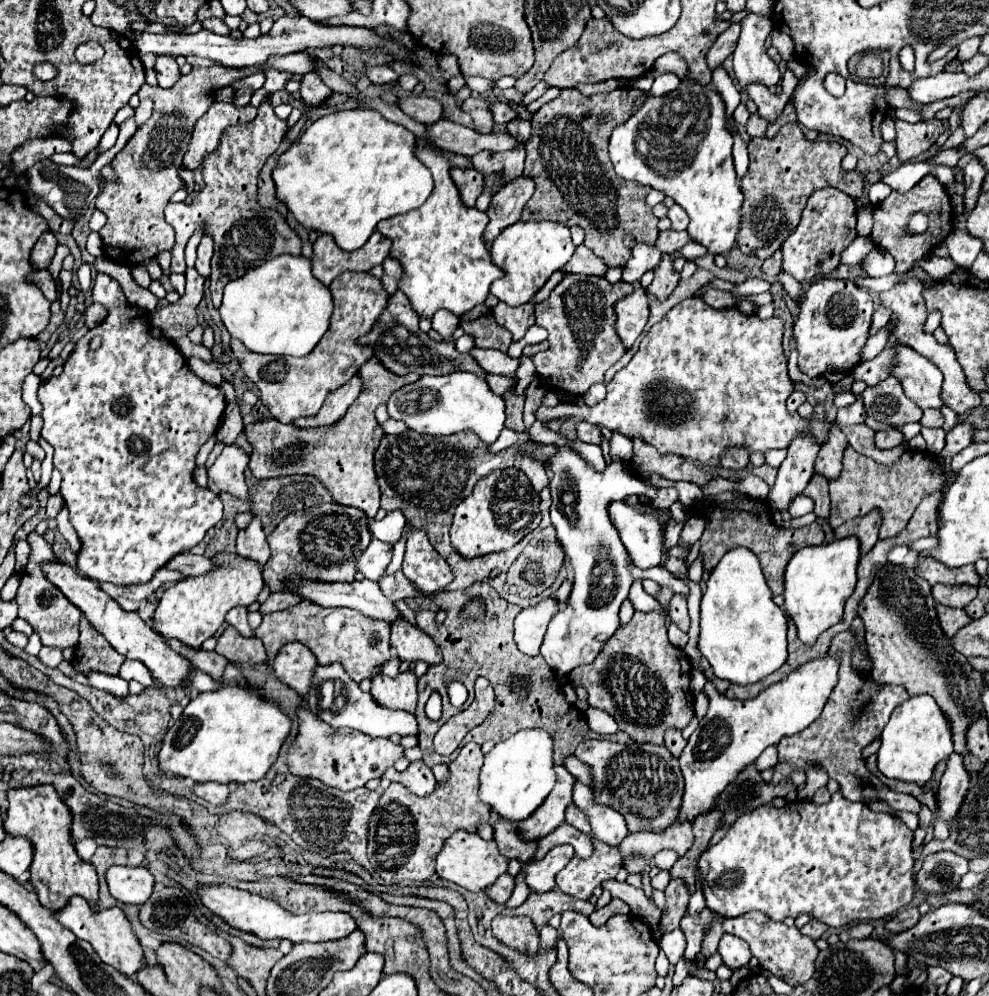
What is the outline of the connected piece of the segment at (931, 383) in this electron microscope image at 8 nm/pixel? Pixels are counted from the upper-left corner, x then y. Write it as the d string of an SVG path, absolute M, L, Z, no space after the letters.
M896 342L892 348L894 366L890 368L890 376L900 380L906 396L914 400L922 410L942 408L942 372L930 360L900 342Z

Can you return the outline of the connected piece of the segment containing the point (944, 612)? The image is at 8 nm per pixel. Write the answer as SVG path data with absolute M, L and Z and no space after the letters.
M936 604L938 616L940 616L940 626L944 628L946 636L954 636L960 628L964 628L964 624L970 624L972 618L966 614L966 610L956 610L956 608L948 608L944 604Z

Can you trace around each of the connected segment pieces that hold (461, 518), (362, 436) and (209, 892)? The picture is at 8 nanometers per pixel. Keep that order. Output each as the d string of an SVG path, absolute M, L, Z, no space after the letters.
M516 468L494 472L484 480L476 482L474 492L460 506L456 506L454 522L450 528L452 546L464 558L476 558L488 552L512 548L516 542L520 542L530 530L534 530L540 524L538 504L540 504L540 496L534 492L524 472Z
M378 358L368 360L360 368L364 388L356 402L348 408L342 420L332 426L320 428L294 428L292 424L280 424L274 418L264 418L246 426L246 436L252 444L250 470L256 478L280 478L288 474L312 474L318 476L324 486L332 492L334 500L346 506L360 508L368 518L374 518L380 508L380 488L374 472L374 452L384 436L374 410L386 404L388 398L402 386L416 382L416 374L398 376L382 366Z
M202 886L200 890L202 904L212 910L212 914L222 916L230 926L254 932L260 938L286 938L290 942L324 942L324 940L338 940L348 936L356 922L348 912L312 912L312 914L290 914L284 908L280 908L276 902L260 898L258 894L250 894L244 890L236 890L232 886Z

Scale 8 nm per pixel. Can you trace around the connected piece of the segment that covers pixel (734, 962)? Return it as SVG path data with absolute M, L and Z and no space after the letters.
M724 934L724 936L720 938L718 952L720 952L724 964L730 966L732 970L748 964L748 960L750 960L750 956L752 956L748 944L746 944L744 940L732 936L732 934Z

